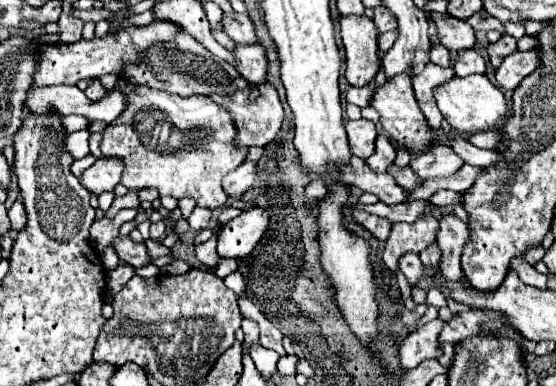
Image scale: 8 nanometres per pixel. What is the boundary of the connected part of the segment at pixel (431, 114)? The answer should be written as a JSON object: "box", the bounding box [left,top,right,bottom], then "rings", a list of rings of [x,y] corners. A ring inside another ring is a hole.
{"box":[412,62,454,130],"rings":[[[428,62],[428,66],[412,78],[412,88],[416,94],[416,102],[428,122],[428,126],[432,126],[432,130],[440,130],[440,122],[442,122],[442,114],[438,110],[438,106],[434,106],[434,94],[432,90],[444,82],[448,82],[454,76],[454,70],[448,66],[438,66],[434,62]]]}

